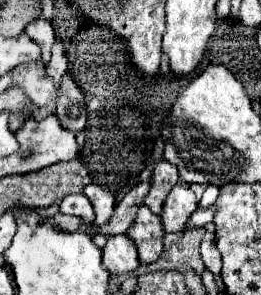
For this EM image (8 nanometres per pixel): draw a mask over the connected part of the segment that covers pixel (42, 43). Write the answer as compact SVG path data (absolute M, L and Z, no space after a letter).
M37 17L37 21L29 23L29 27L25 29L27 37L31 41L35 41L41 47L41 59L43 63L49 63L51 59L51 47L55 43L55 31L51 27L51 23L47 23L43 17Z

